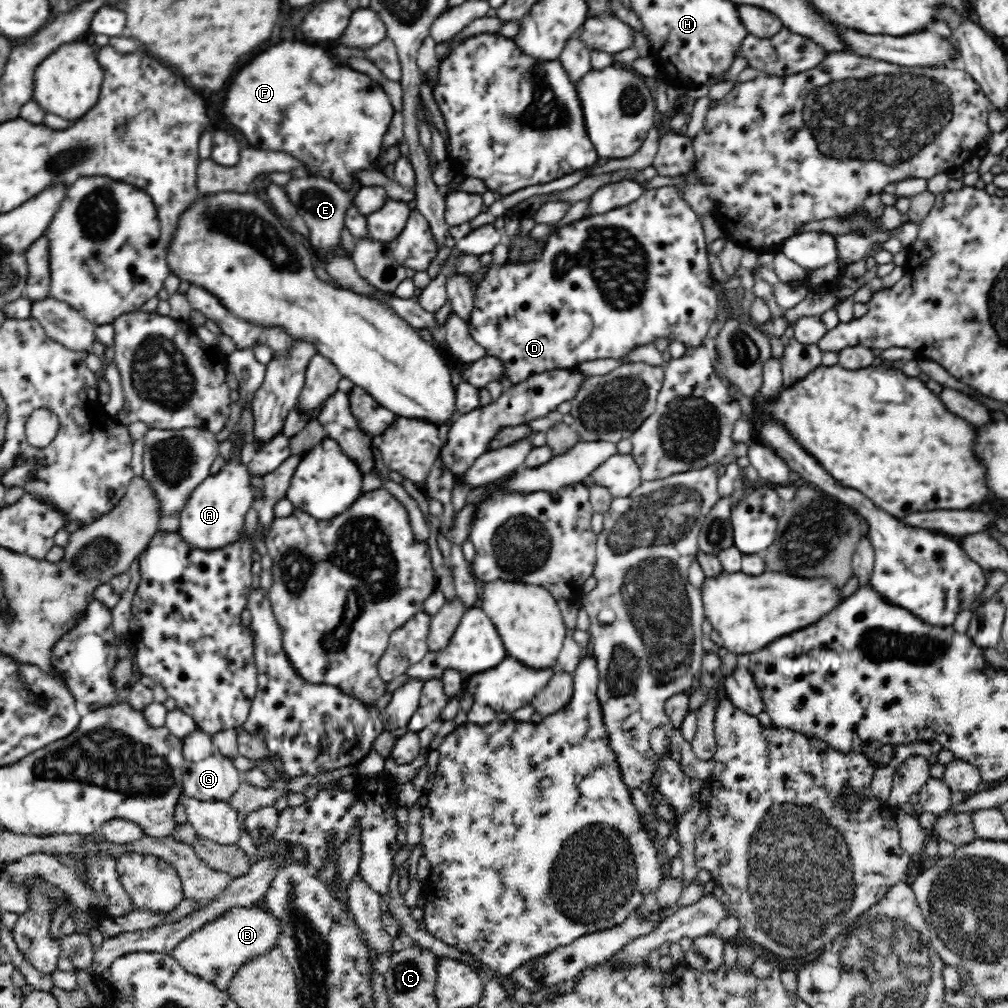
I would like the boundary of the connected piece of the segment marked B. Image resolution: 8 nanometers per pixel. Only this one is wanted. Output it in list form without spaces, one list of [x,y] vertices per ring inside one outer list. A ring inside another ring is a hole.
[[[238,907],[227,913],[195,930],[171,952],[186,971],[207,980],[223,991],[244,962],[268,952],[272,946],[277,946],[278,934],[282,930],[279,921],[262,908]]]

